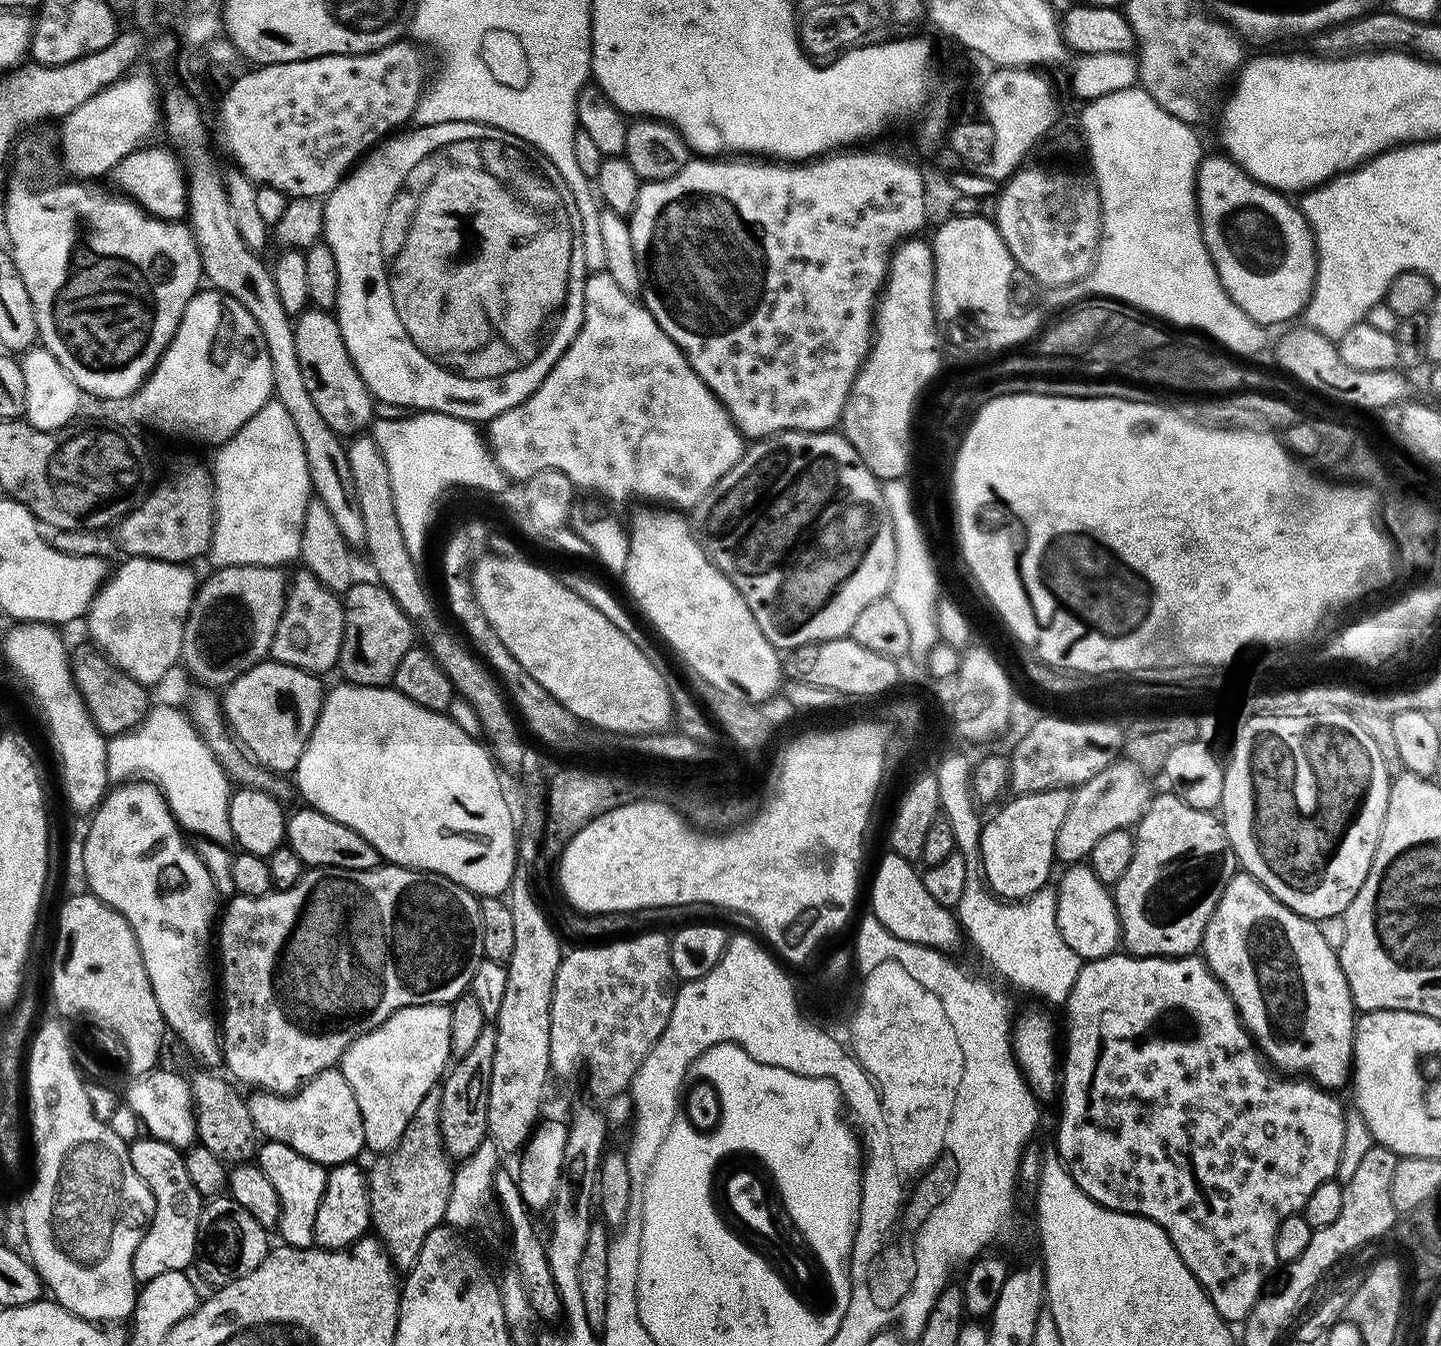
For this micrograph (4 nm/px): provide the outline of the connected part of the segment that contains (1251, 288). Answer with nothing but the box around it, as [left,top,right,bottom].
[1196,155,1316,326]

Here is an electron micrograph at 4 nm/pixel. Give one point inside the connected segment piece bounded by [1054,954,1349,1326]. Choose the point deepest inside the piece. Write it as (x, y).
(1168, 1110)

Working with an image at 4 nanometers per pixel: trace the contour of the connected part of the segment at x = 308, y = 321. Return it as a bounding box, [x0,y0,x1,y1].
[294,307,374,438]

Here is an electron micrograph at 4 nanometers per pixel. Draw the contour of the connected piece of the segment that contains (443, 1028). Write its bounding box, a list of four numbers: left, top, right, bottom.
[338,1004,452,1154]

